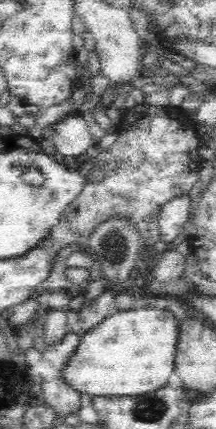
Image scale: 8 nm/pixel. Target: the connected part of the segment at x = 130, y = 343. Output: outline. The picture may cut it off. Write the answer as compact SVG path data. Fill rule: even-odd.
M136 304L130 310L115 311L96 327L84 332L79 339L74 355L65 361L59 376L61 381L78 394L88 397L136 397L156 391L174 381L177 342L177 318L167 309Z

